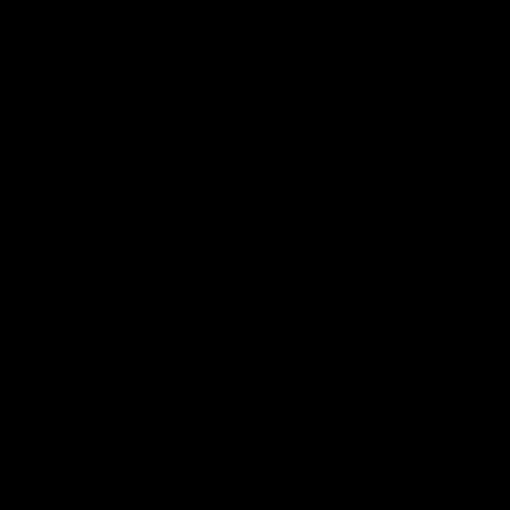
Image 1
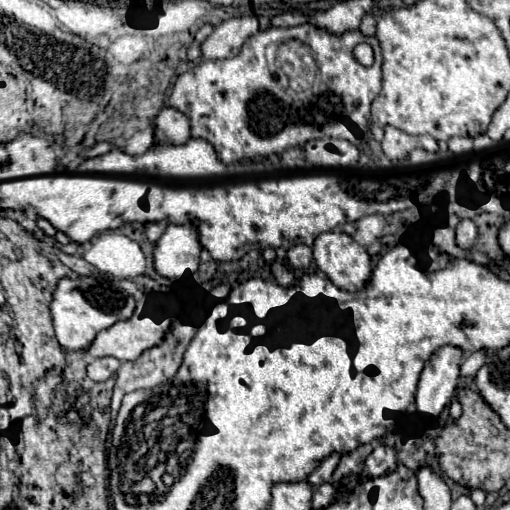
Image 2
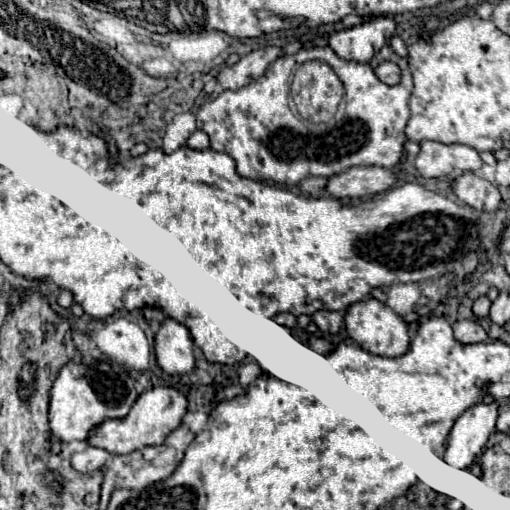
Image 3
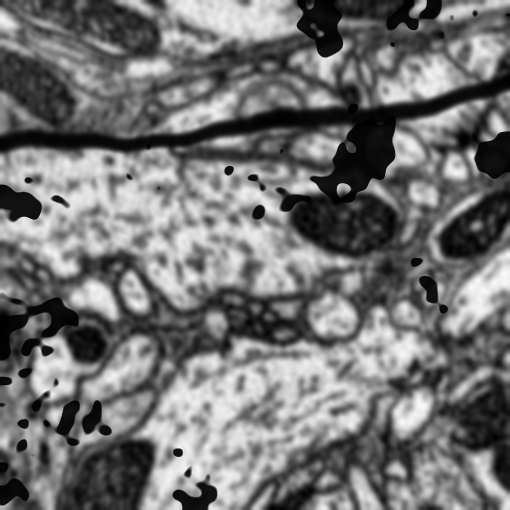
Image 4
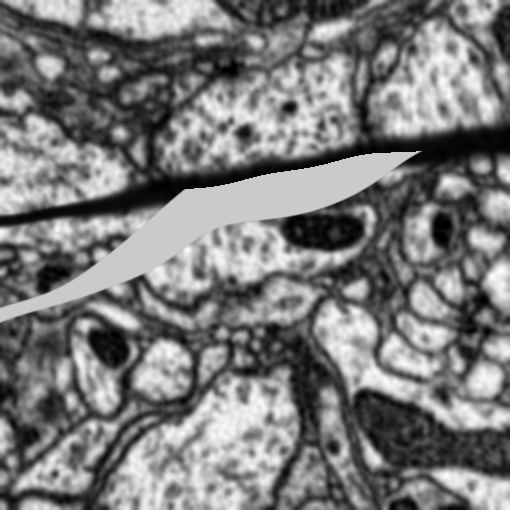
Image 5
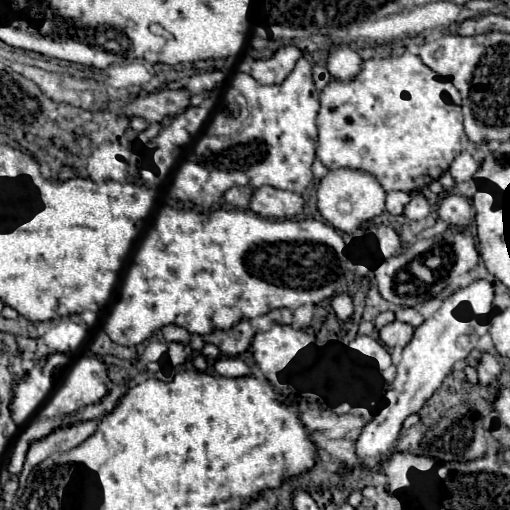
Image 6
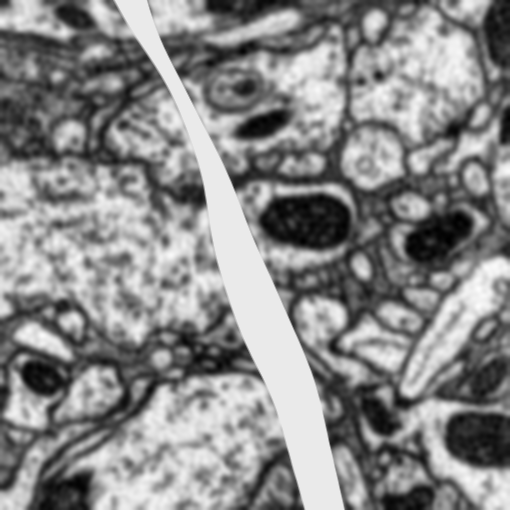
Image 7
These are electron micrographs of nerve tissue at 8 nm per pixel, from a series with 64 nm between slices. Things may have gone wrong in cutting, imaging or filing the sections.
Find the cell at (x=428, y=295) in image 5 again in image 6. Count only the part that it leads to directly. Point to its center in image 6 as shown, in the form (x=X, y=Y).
(x=397, y=335)

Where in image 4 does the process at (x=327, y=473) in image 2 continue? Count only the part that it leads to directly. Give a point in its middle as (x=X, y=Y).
(x=264, y=500)

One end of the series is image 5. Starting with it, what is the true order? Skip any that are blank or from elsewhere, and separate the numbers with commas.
5, 7, 6, 4, 3, 2

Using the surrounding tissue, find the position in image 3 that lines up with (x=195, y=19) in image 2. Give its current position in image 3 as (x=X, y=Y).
(x=220, y=50)

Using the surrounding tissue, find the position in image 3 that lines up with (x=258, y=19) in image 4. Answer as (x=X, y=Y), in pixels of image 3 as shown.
(x=298, y=0)

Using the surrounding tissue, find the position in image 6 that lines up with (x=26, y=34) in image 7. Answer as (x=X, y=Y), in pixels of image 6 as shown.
(x=69, y=62)

